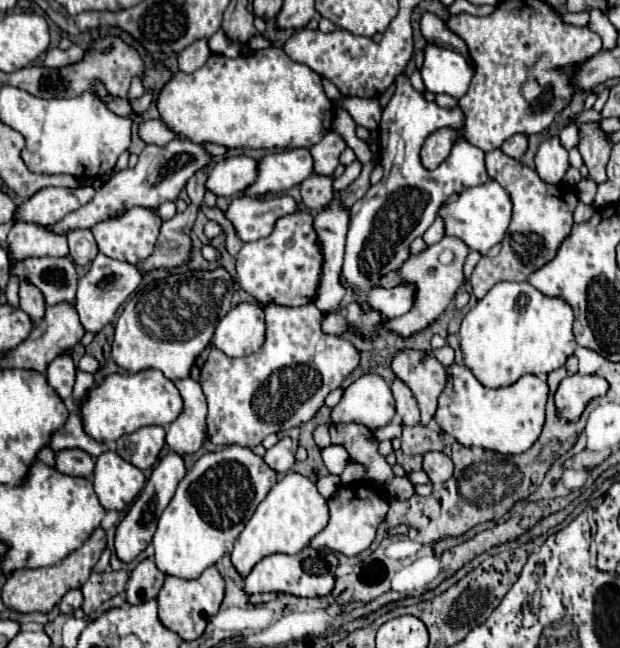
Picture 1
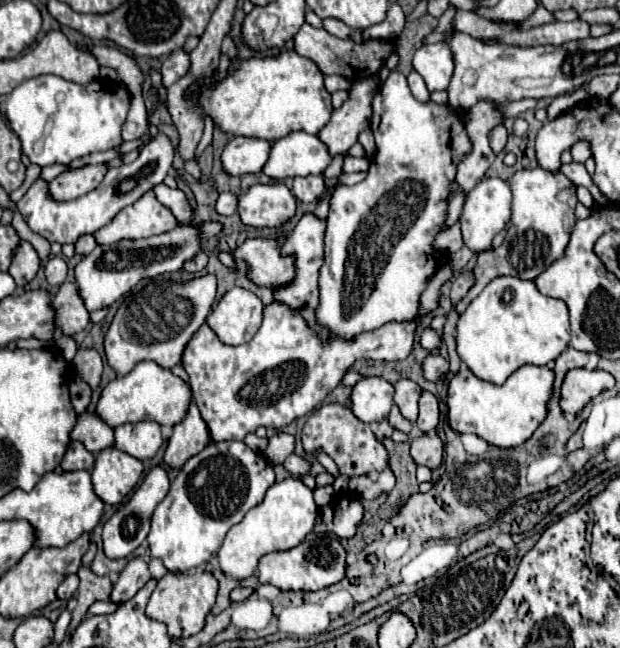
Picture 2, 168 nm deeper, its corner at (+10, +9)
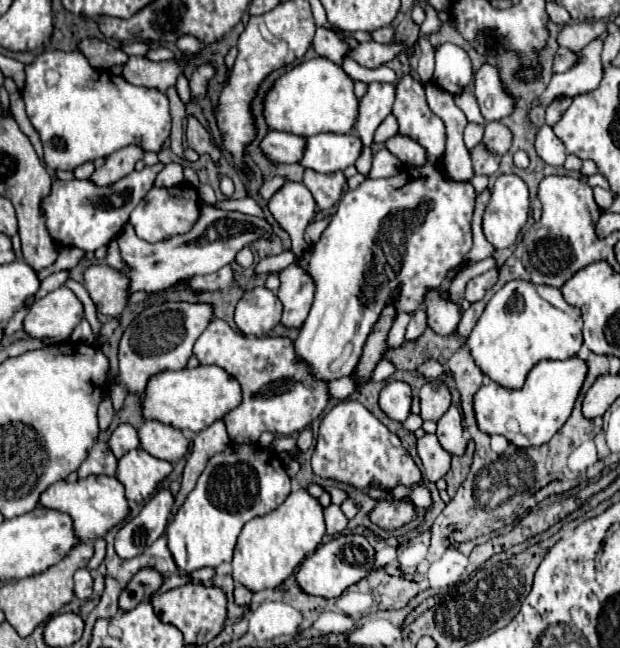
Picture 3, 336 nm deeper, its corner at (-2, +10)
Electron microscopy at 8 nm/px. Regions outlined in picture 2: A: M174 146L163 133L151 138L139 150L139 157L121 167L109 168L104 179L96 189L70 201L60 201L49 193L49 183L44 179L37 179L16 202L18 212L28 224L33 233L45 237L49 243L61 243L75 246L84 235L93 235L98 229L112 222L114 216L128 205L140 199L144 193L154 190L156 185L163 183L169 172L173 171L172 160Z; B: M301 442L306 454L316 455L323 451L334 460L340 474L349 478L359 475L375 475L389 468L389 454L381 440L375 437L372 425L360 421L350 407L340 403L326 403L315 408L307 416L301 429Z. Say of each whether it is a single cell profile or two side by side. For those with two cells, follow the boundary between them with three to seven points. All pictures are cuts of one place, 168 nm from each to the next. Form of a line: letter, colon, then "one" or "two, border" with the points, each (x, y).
A: one
B: one

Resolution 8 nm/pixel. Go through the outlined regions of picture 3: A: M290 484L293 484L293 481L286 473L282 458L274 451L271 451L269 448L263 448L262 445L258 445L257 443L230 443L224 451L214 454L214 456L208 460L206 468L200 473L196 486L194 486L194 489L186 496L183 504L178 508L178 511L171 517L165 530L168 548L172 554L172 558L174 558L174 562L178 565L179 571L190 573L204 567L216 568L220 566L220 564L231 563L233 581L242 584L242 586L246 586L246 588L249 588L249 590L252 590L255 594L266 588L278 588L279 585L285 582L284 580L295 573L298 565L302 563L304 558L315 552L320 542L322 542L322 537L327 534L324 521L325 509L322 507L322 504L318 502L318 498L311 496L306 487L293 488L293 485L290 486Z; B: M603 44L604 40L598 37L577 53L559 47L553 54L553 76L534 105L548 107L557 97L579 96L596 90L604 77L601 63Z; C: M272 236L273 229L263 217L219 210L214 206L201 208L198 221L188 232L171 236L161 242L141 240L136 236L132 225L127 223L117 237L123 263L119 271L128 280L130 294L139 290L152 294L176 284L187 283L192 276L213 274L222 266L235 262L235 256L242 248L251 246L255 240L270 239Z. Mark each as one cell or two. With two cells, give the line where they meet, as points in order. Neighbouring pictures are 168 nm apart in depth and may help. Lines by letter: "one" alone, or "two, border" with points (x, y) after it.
A: two, border (292, 487), (276, 507), (262, 515), (255, 515), (241, 528), (232, 550), (231, 562)
B: two, border (577, 53), (576, 63), (566, 71), (553, 74)
C: one

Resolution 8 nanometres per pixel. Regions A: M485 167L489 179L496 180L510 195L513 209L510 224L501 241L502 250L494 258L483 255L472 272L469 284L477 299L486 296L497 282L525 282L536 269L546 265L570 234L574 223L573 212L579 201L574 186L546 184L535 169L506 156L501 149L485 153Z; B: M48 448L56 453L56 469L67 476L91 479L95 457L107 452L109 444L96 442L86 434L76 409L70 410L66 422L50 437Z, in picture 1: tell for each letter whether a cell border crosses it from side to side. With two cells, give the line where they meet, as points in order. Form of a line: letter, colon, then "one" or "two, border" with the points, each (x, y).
A: one
B: two, border (56, 453), (60, 449), (78, 447), (86, 451), (93, 458)

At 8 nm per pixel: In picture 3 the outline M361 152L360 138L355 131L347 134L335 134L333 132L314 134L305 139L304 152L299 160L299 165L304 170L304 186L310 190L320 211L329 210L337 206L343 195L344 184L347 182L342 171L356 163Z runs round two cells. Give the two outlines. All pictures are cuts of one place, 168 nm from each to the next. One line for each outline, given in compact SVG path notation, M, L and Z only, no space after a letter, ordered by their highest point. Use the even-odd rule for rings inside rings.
M355 131L347 134L314 134L305 139L299 165L320 173L343 171L356 163L360 152L360 138Z
M310 169L304 170L304 186L310 190L320 211L337 206L343 195L344 184L347 182L342 171L320 173Z

